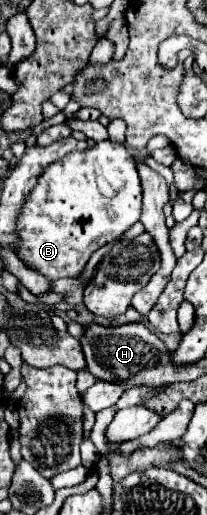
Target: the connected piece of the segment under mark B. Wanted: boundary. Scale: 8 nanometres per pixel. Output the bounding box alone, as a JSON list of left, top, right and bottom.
[16,141,140,281]

